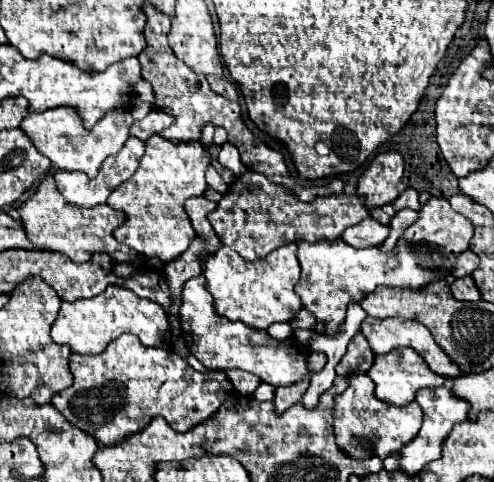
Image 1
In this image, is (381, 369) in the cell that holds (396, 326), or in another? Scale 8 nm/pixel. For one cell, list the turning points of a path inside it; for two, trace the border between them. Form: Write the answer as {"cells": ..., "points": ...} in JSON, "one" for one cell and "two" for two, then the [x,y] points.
{"cells":"two","points":[[375,354],[386,354],[390,351],[398,350],[400,347],[411,347],[411,350],[417,351],[422,355],[427,366],[432,371],[447,378]]}

